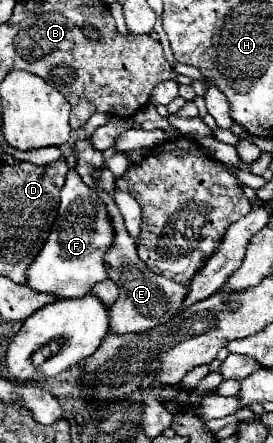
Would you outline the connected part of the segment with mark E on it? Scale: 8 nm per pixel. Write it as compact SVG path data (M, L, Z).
M101 191L101 199L105 199L105 205L109 207L109 215L113 219L113 227L117 229L117 239L113 241L111 251L105 255L105 261L113 267L113 271L109 273L109 279L115 281L115 285L119 287L119 299L113 303L109 311L111 329L115 329L115 333L119 335L143 333L171 321L171 317L177 313L177 307L181 305L181 299L185 299L187 285L179 285L161 275L153 275L153 271L149 271L149 267L145 267L145 263L139 259L135 243L123 225L123 217L115 201L105 191Z

